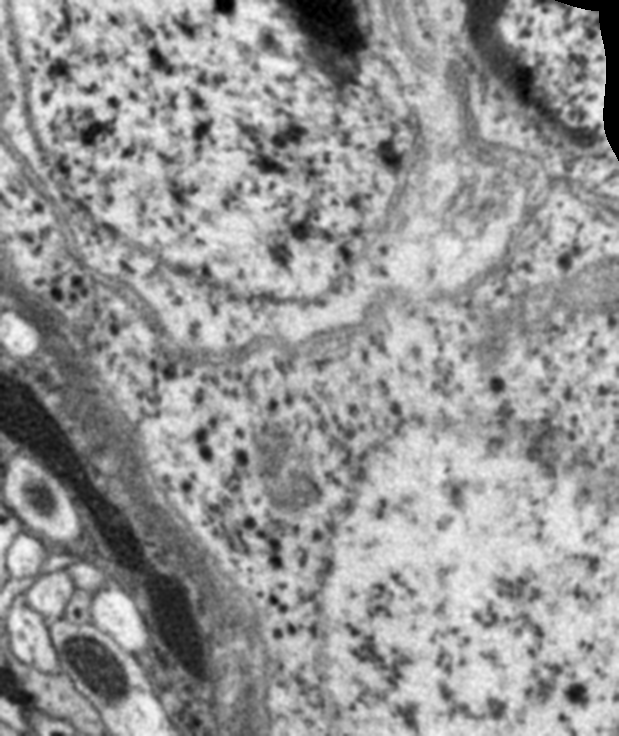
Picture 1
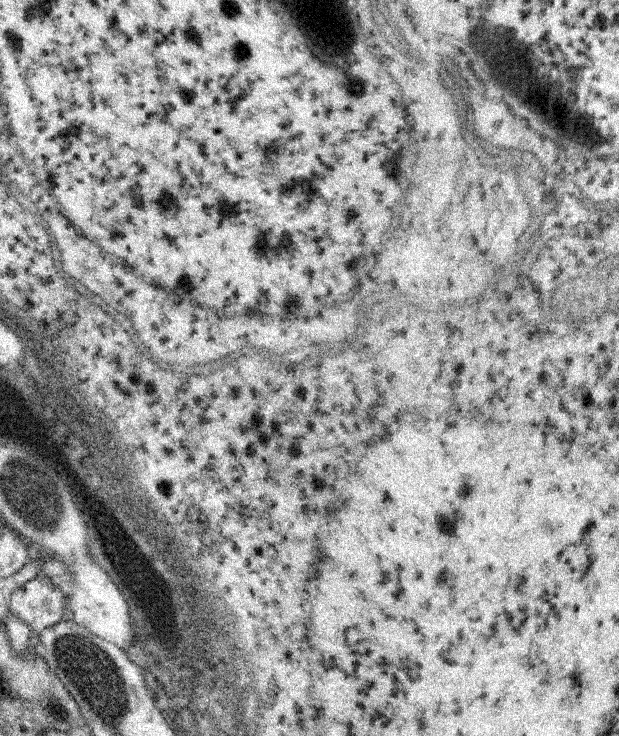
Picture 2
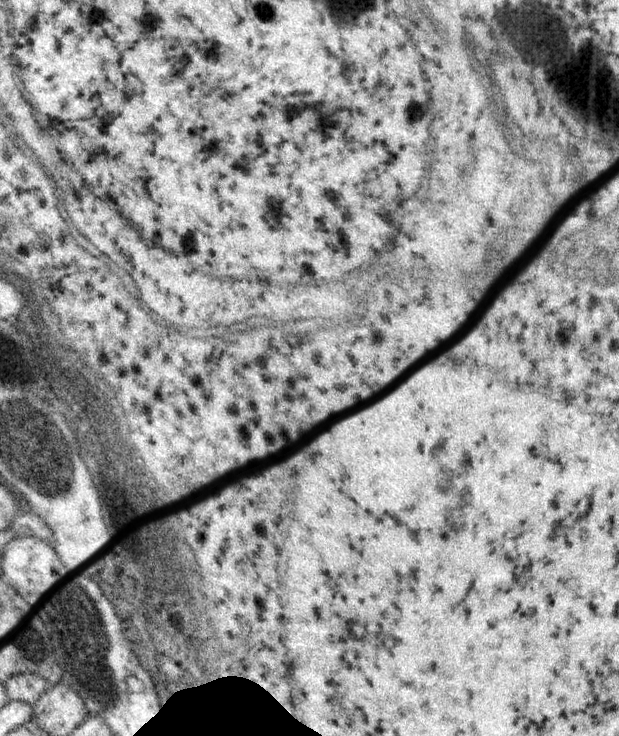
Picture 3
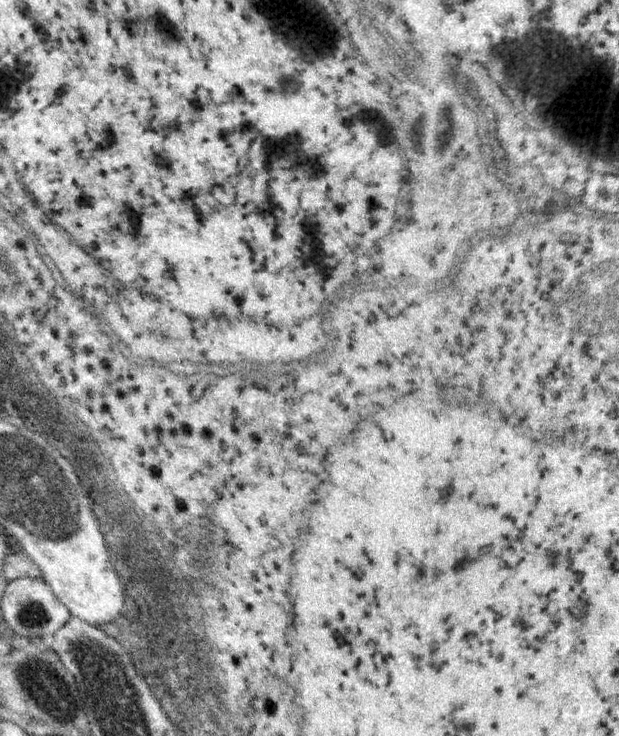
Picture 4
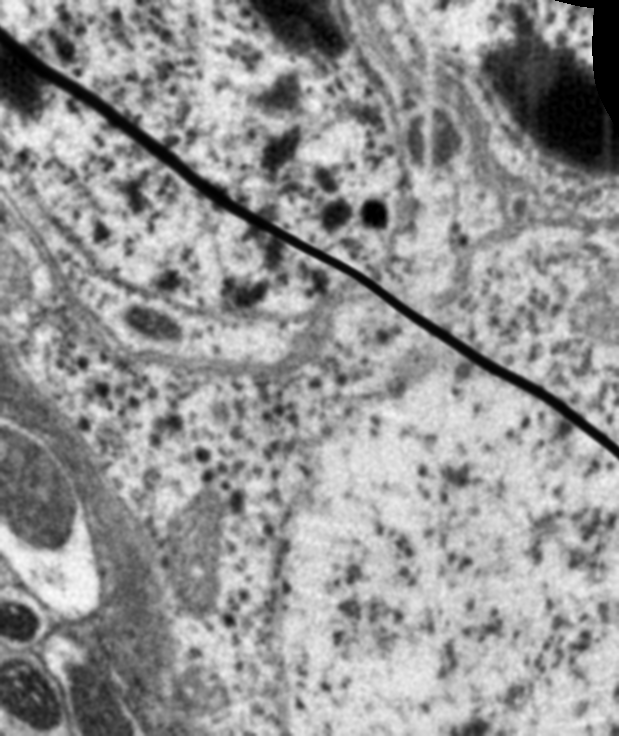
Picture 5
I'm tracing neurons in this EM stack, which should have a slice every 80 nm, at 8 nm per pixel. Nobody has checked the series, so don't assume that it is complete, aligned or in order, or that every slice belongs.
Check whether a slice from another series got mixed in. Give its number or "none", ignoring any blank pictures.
none

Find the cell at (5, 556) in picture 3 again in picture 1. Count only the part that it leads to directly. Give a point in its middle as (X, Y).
(50, 593)

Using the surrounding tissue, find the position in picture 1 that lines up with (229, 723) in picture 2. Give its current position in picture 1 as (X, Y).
(226, 716)

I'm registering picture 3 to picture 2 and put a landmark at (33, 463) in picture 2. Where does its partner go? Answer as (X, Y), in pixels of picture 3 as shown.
(39, 417)

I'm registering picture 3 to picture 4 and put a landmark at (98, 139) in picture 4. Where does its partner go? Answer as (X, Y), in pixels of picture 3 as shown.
(116, 91)

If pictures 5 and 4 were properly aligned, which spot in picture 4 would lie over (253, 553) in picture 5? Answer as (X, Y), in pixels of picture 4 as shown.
(256, 556)

